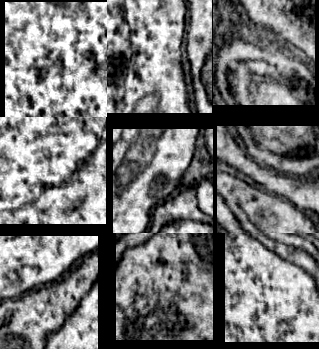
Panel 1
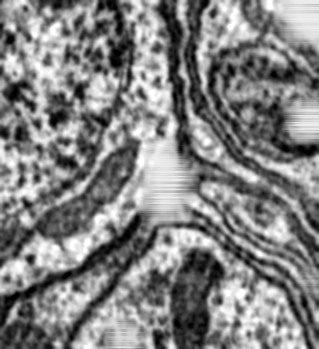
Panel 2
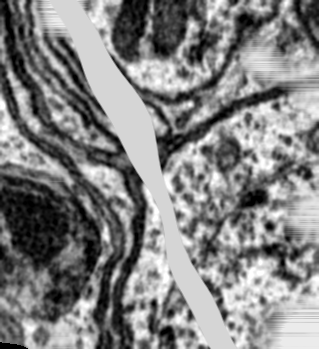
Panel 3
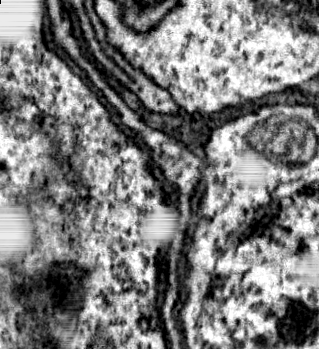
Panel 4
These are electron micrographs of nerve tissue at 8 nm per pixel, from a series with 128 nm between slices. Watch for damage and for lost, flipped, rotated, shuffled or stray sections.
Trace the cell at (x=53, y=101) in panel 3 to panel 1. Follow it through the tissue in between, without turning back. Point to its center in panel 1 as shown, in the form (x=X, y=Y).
(x=275, y=216)

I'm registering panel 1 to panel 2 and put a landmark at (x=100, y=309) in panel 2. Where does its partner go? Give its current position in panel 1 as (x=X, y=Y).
(x=92, y=312)

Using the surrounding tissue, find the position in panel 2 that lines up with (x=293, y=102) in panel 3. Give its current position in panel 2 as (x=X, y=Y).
(x=51, y=263)

